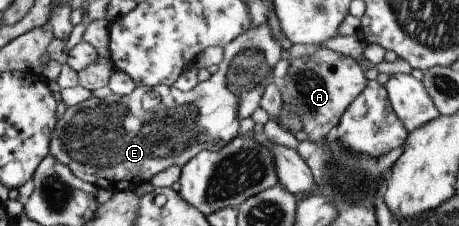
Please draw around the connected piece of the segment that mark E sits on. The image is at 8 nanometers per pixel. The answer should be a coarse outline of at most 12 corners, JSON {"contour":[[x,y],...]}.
{"contour":[[268,22],[189,91],[136,86],[67,107],[49,155],[135,191],[219,152],[283,48]]}

